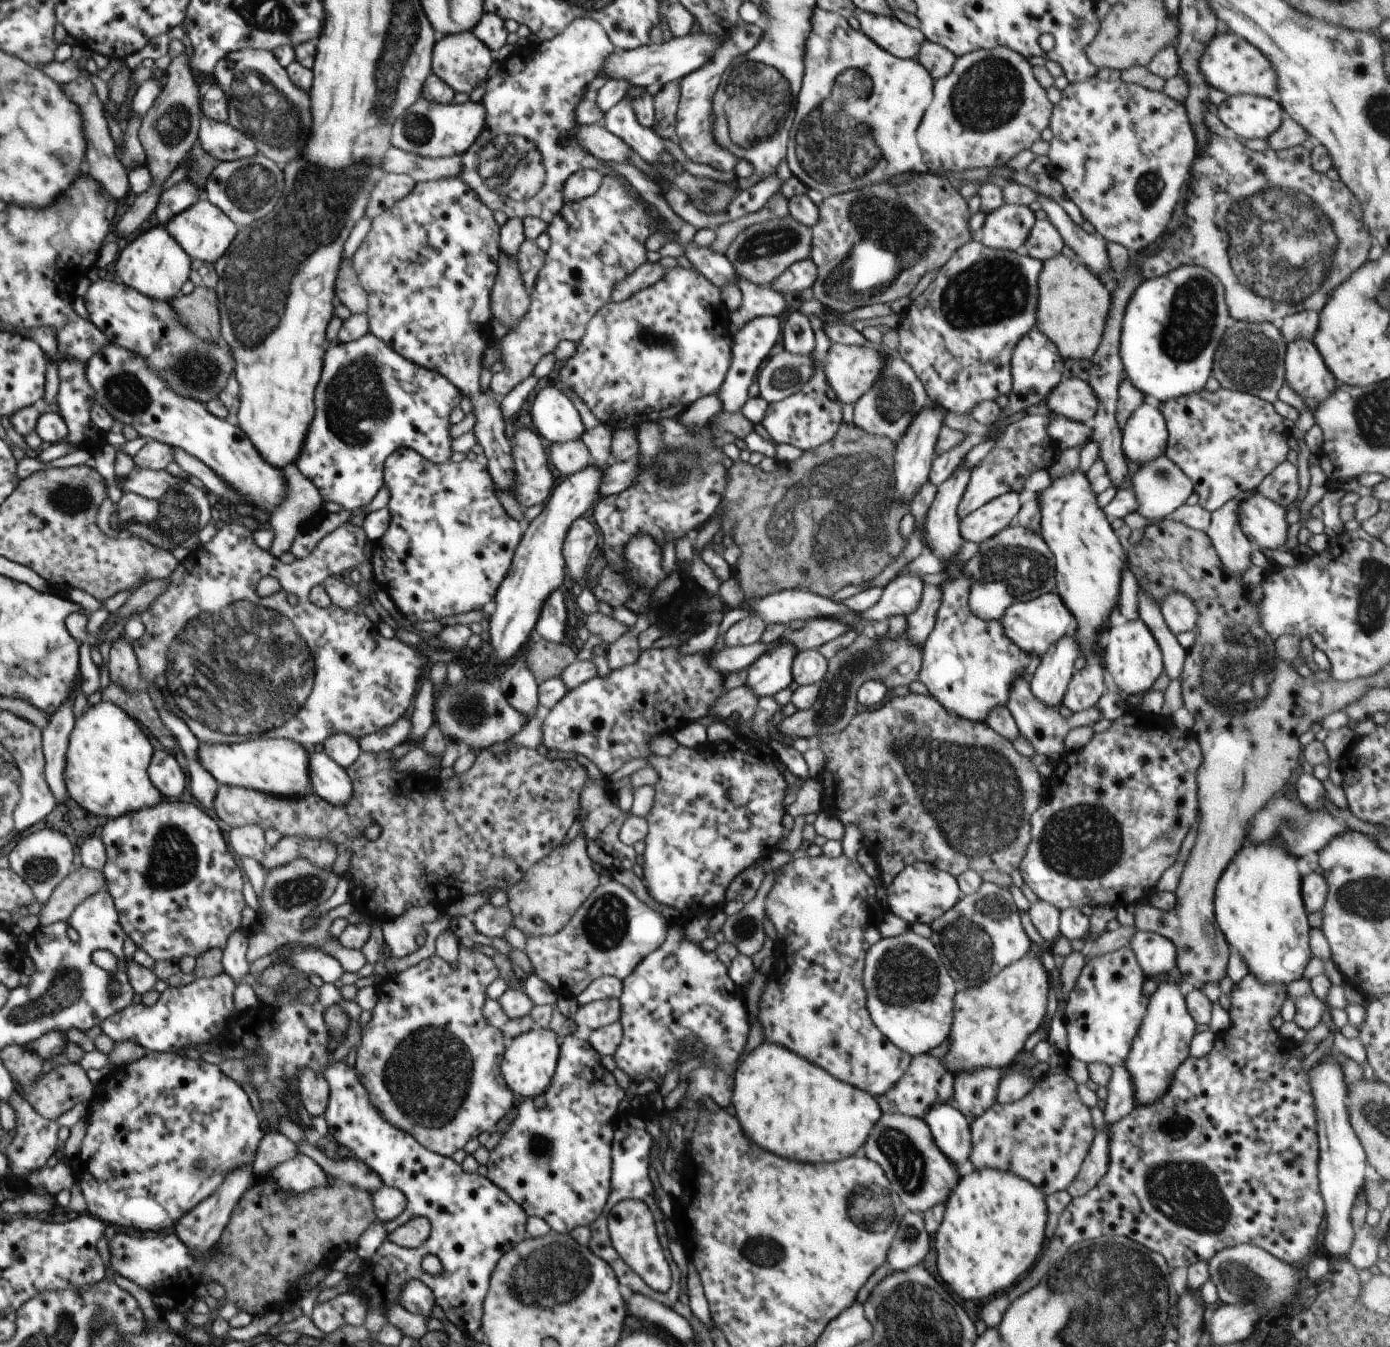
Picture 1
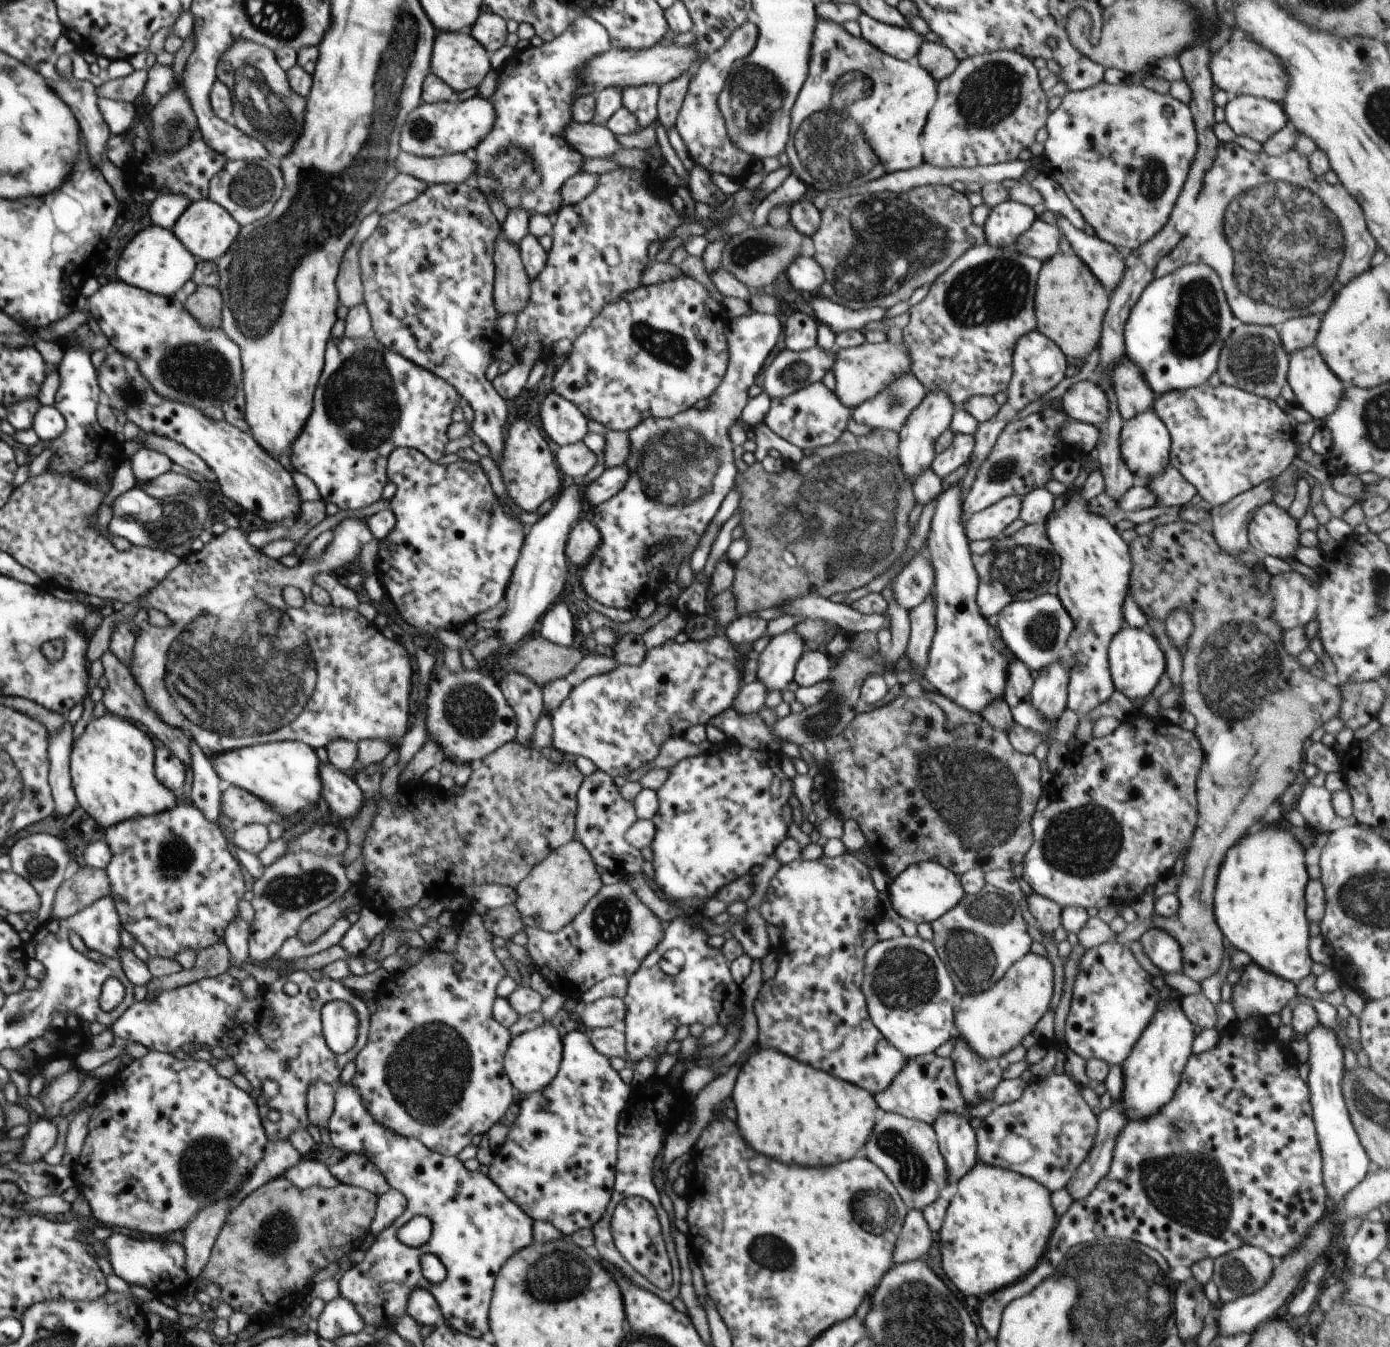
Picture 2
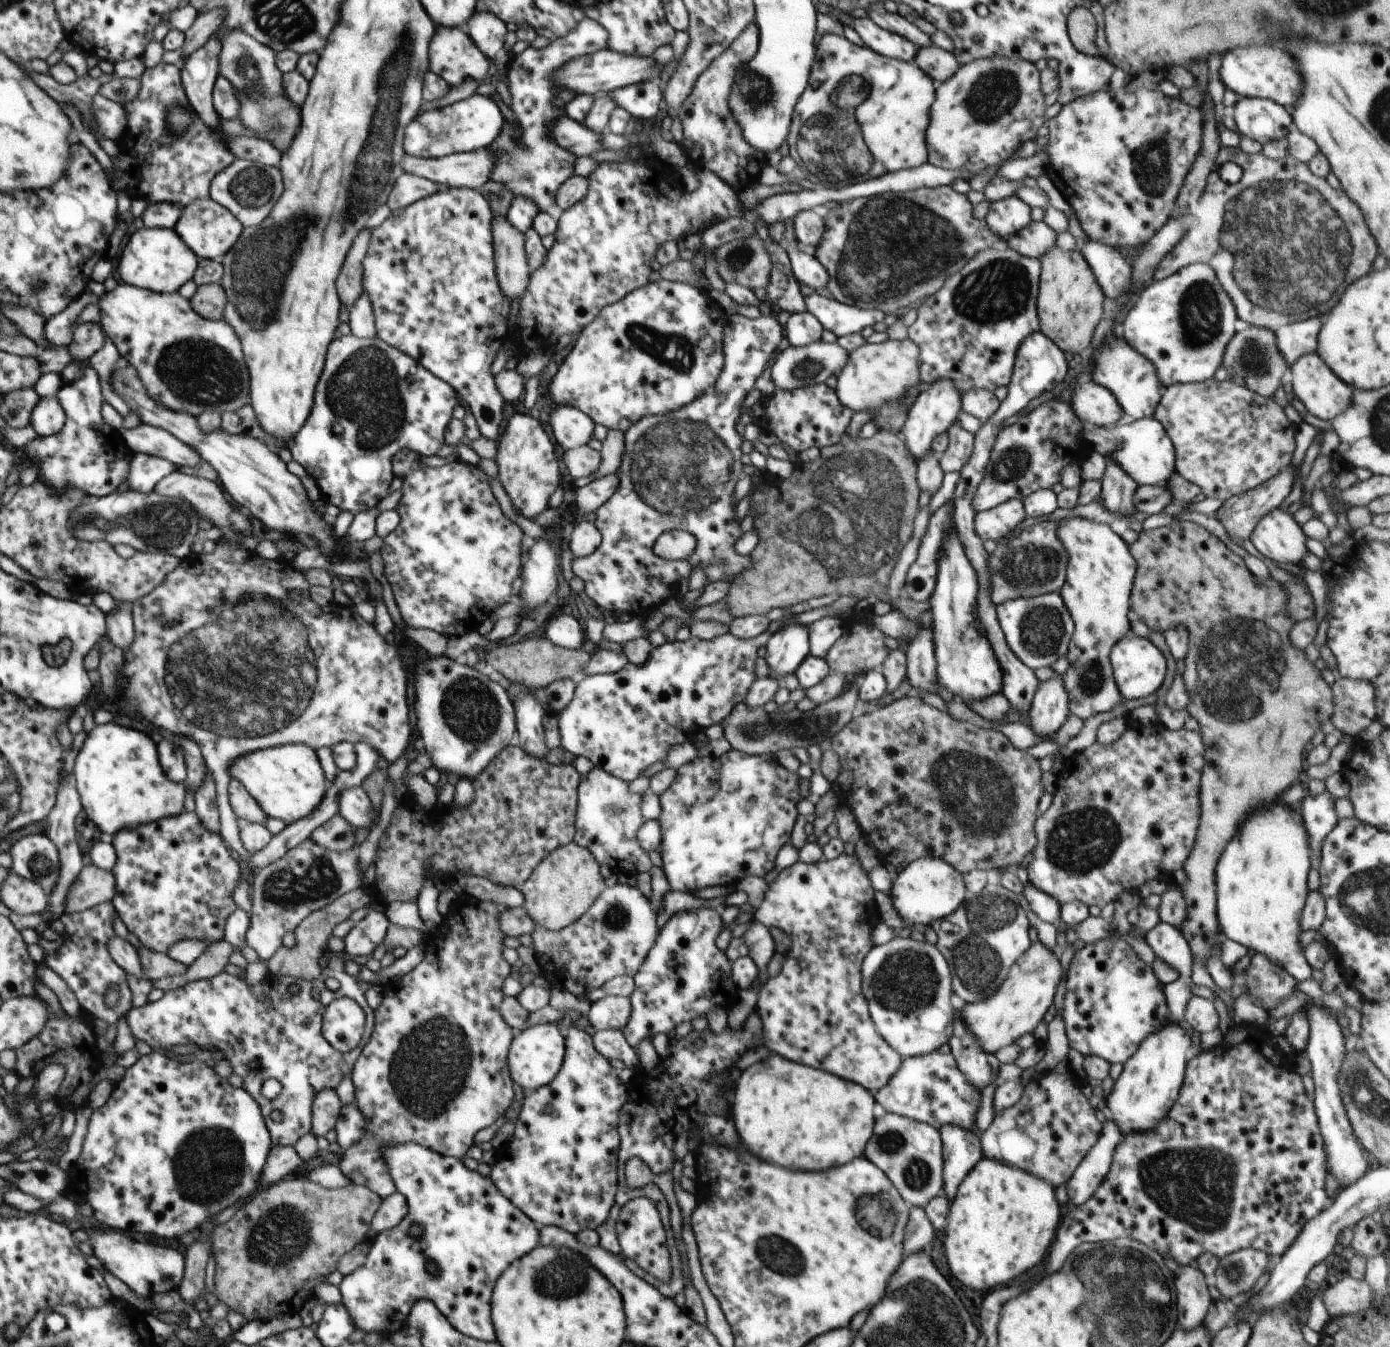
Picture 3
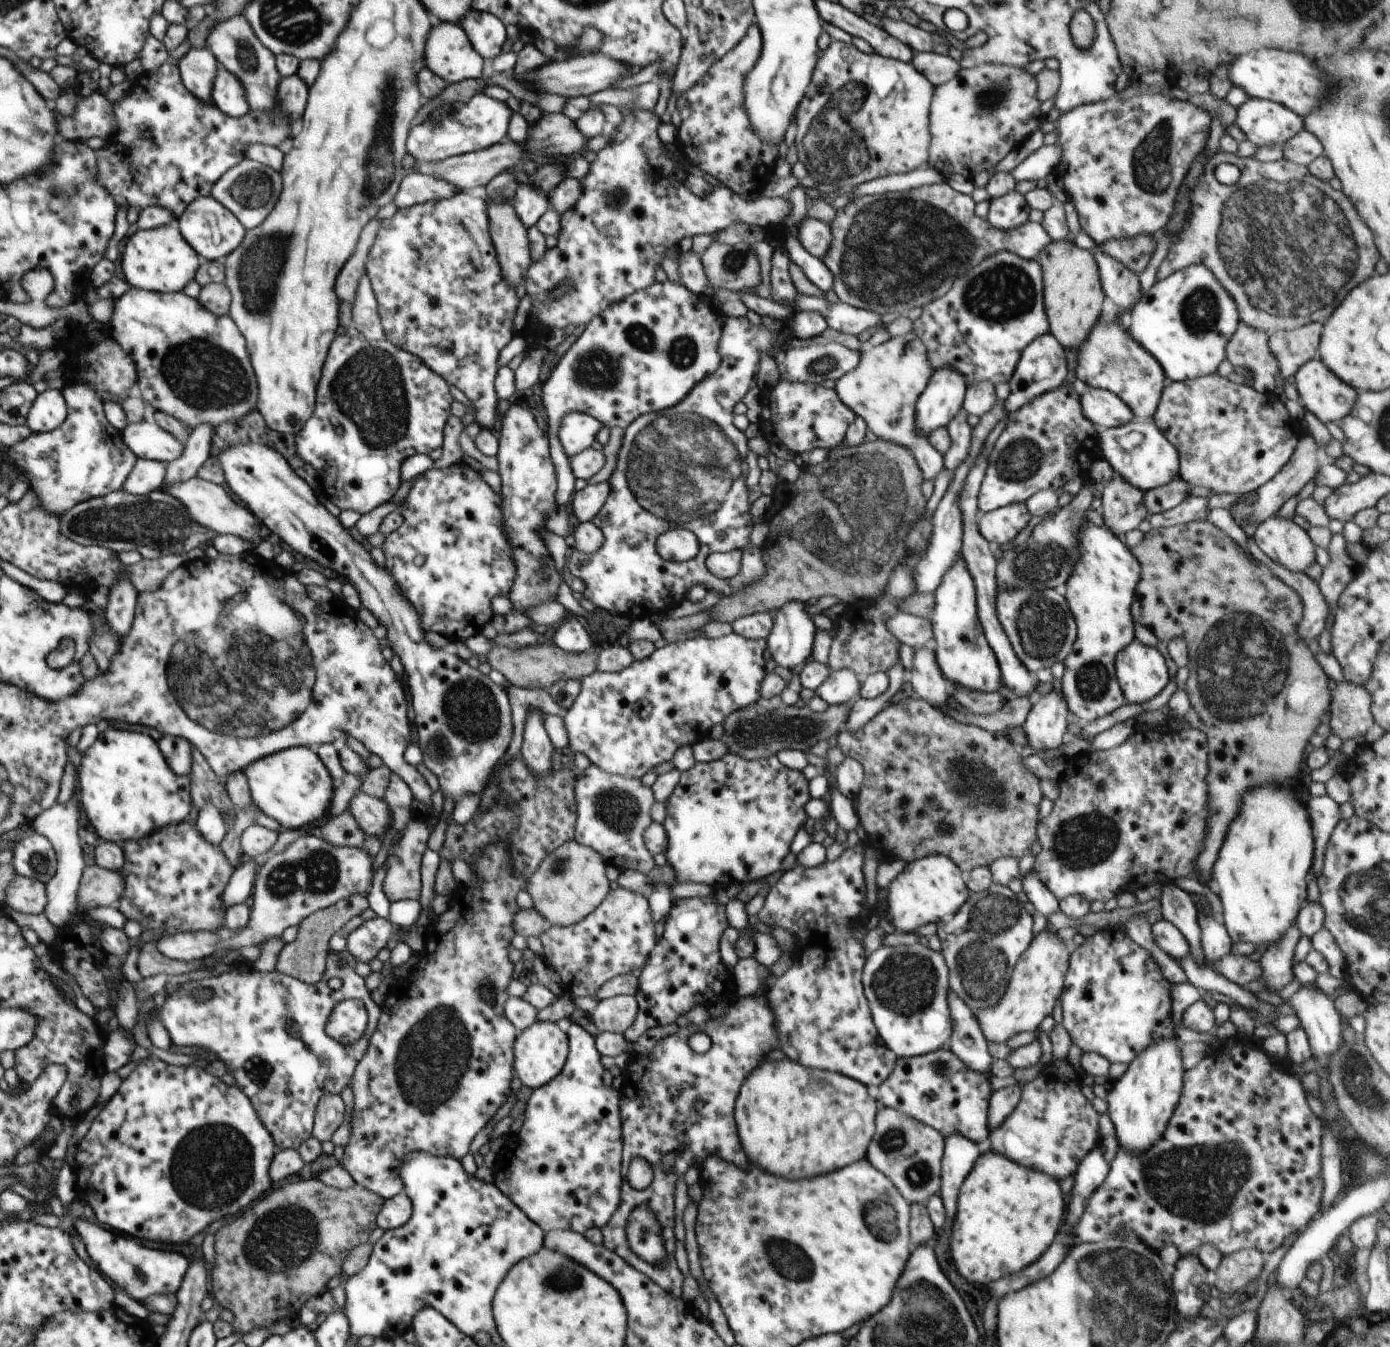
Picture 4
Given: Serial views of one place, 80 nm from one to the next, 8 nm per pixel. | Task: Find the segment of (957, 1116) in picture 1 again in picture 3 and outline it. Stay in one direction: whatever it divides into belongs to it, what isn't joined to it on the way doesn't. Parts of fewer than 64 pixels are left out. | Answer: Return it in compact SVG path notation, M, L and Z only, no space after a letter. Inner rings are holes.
M944 1125L939 1131L943 1142L943 1189L951 1204L960 1183L983 1157L983 1152L979 1134L956 1125Z

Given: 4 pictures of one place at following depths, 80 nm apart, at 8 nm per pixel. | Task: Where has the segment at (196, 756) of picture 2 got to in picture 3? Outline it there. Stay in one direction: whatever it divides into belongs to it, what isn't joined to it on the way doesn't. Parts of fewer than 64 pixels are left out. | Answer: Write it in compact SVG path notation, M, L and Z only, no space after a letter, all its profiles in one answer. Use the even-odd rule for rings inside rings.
M207 768L207 777L195 795L196 814L198 814L204 828L218 833L220 828L219 812L217 807L217 788L214 777Z

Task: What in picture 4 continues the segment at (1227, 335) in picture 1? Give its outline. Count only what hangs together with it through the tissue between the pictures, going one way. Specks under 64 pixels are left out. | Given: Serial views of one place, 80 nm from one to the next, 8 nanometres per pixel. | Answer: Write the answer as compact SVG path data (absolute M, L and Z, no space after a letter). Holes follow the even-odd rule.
M1241 325L1236 332L1230 337L1226 345L1226 356L1235 370L1248 371L1254 379L1253 387L1261 393L1270 393L1276 386L1276 378L1280 376L1278 361L1270 352L1268 339L1270 334L1264 331L1256 330L1248 325Z

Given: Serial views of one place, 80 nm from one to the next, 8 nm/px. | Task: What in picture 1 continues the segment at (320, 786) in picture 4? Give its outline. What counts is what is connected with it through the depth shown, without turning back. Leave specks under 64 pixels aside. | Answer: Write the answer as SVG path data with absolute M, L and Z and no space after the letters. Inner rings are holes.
M255 736L242 743L201 743L199 757L220 785L254 789L275 797L294 799L313 792L309 773L309 749L288 739Z

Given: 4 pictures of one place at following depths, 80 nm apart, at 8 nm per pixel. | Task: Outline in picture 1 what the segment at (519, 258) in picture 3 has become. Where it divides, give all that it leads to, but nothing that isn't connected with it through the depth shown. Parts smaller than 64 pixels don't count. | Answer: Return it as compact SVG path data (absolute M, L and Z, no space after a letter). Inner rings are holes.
M499 253L496 282L491 292L493 318L501 320L512 331L528 312L531 291L524 284L517 257Z

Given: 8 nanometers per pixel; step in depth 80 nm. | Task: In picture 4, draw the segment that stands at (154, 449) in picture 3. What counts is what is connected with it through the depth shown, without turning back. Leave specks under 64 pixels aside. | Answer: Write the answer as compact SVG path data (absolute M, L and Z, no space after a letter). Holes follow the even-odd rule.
M150 417L130 423L122 432L126 446L130 447L138 459L169 463L176 460L184 448L177 438L160 428Z

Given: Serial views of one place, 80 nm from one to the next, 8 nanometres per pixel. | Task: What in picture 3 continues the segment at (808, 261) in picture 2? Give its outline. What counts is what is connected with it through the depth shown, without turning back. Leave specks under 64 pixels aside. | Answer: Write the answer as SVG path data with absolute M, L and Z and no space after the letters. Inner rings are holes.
M785 220L785 247L791 262L791 269L799 283L820 290L827 286L830 275L816 255L803 252L798 247L793 220Z

